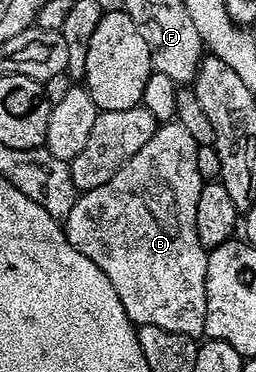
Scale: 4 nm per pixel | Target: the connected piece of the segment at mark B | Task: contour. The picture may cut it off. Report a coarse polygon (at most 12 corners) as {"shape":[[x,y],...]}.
{"shape":[[171,120],[64,229],[135,327],[197,339],[200,147]]}

